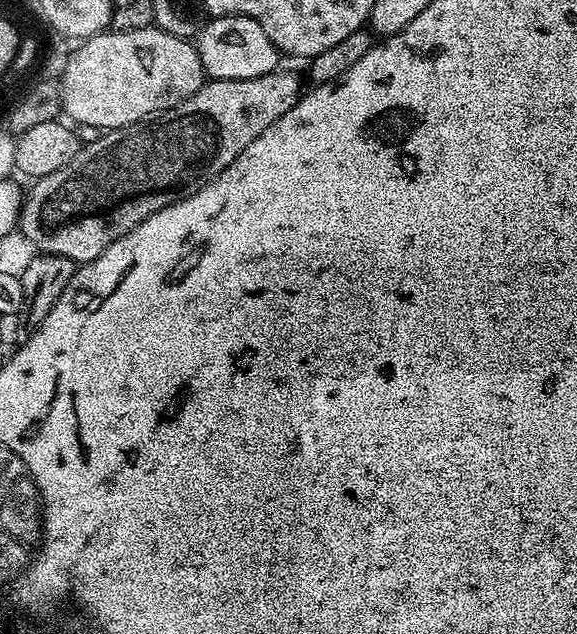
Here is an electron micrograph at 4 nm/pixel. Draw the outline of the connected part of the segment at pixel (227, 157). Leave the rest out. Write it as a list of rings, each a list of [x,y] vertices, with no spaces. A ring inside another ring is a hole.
[[[284,68],[247,80],[215,78],[169,110],[146,118],[144,122],[102,133],[97,142],[82,145],[77,155],[87,162],[85,158],[95,158],[95,150],[113,146],[113,184],[119,184],[129,194],[159,194],[121,208],[117,216],[127,218],[117,218],[119,224],[115,224],[115,228],[125,228],[131,222],[141,222],[147,212],[159,212],[159,204],[167,200],[178,202],[210,182],[236,160],[255,136],[263,136],[283,112],[291,112],[302,93],[300,76]],[[201,130],[209,130],[209,135],[197,138]]]

